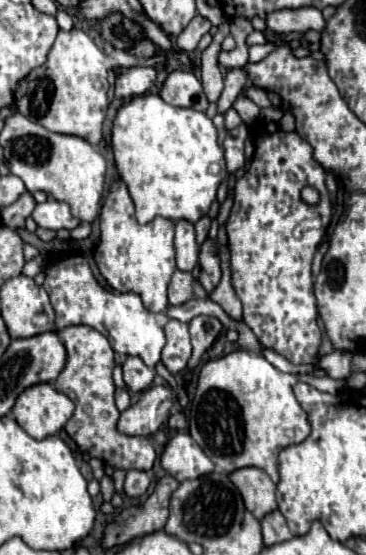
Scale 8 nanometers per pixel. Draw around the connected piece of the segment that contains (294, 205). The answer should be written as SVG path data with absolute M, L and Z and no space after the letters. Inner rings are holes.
M257 131L255 135L257 135L255 159L245 177L241 177L235 185L235 203L231 209L231 217L227 219L233 287L243 303L243 321L253 329L253 333L267 349L273 349L275 353L283 355L287 361L295 365L317 363L321 347L321 329L317 325L317 301L313 295L313 279L311 279L311 261L315 247L303 245L299 241L300 238L294 234L299 230L297 223L301 223L303 219L319 217L323 225L329 225L331 221L333 207L325 187L325 171L313 159L311 145L305 139L301 139L297 133L275 131L273 135L267 135L265 131ZM305 185L313 185L319 189L321 193L319 205L309 207L301 201L301 189Z

